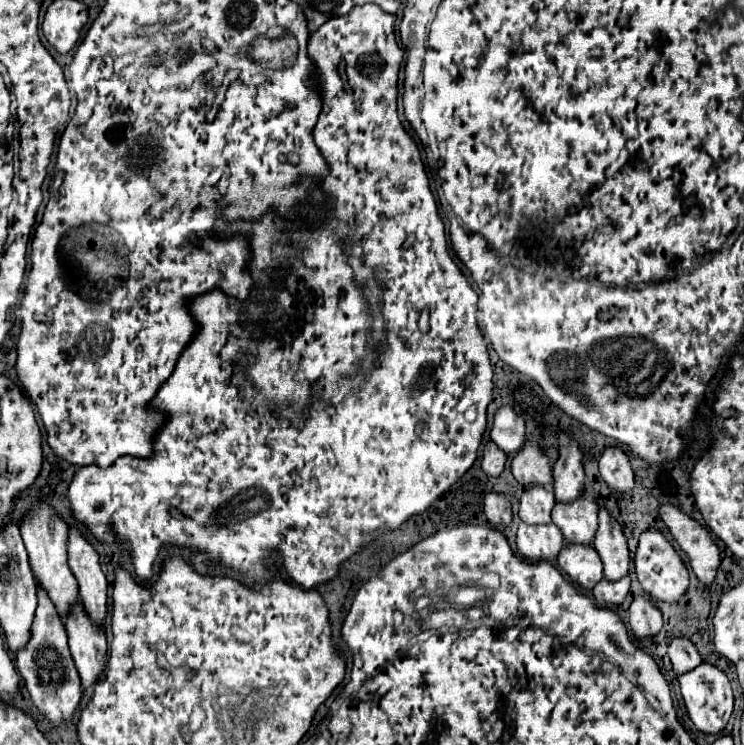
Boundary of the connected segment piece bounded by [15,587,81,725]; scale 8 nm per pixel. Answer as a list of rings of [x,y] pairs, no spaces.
[[[37,587],[37,597],[39,597],[39,605],[31,627],[33,637],[29,645],[15,655],[15,665],[19,675],[25,679],[25,687],[37,711],[45,715],[53,725],[67,725],[67,721],[75,715],[81,701],[81,683],[67,647],[65,627],[61,625],[61,619],[53,603],[39,587]]]

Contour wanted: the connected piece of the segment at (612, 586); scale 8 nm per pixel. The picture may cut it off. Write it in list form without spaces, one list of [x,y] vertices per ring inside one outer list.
[[[623,577],[623,579],[613,581],[613,583],[603,579],[593,589],[593,597],[595,597],[597,605],[601,605],[601,607],[609,607],[609,605],[619,607],[627,595],[629,595],[629,577]]]

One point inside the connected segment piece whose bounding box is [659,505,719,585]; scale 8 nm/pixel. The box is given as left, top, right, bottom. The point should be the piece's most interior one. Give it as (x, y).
(693, 538)

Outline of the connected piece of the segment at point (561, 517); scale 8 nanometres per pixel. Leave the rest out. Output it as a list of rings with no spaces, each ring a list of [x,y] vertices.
[[[579,497],[573,503],[557,503],[553,507],[553,523],[561,529],[567,543],[591,545],[597,535],[599,507],[587,497]]]

